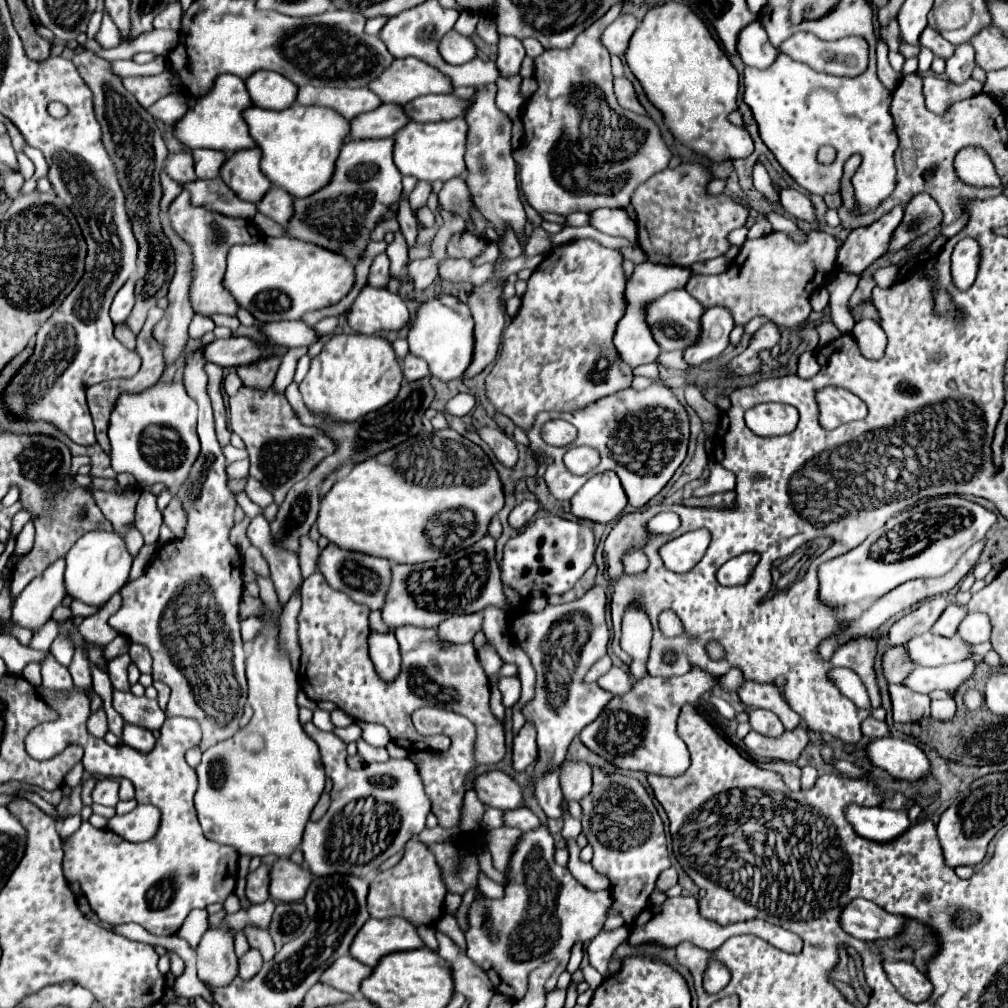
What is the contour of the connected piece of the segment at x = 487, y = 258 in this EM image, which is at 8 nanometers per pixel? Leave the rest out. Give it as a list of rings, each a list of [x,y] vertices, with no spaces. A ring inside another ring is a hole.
[[[490,242],[490,244],[486,246],[486,250],[484,250],[478,258],[472,260],[472,264],[474,264],[474,266],[480,266],[480,264],[484,264],[484,262],[492,262],[492,260],[496,260],[498,256],[500,256],[500,248],[498,248],[498,244],[496,244],[496,242]]]

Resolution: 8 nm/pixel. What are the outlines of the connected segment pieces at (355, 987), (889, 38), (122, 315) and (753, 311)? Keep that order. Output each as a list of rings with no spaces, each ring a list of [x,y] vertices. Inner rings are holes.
[[[342,956],[340,960],[336,960],[332,966],[328,966],[322,976],[320,982],[322,984],[330,984],[336,990],[348,992],[358,996],[360,992],[360,982],[372,972],[372,968],[360,964],[358,960],[354,960],[352,956]]]
[[[892,18],[892,20],[888,22],[888,26],[882,26],[882,28],[880,28],[880,40],[886,42],[888,50],[896,50],[896,52],[898,52],[900,42],[896,40],[896,36],[898,36],[898,28],[896,28],[896,20]]]
[[[130,278],[116,294],[112,308],[110,308],[110,318],[114,320],[114,324],[126,322],[130,310],[134,306],[134,278]]]
[[[772,232],[768,236],[762,236],[758,240],[746,240],[740,248],[736,260],[732,260],[730,268],[720,276],[692,276],[686,284],[686,290],[704,306],[712,308],[716,304],[732,308],[736,316],[736,324],[748,324],[754,316],[768,316],[774,324],[784,328],[794,328],[802,322],[806,322],[810,314],[810,294],[824,284],[824,276],[828,276],[834,270],[838,252],[838,242],[832,234],[826,232],[810,232],[808,240],[804,244],[794,244],[786,234]]]

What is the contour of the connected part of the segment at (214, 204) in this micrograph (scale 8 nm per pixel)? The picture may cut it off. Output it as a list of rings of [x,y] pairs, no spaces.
[[[220,178],[194,180],[182,184],[182,188],[190,194],[192,206],[204,206],[224,216],[244,218],[244,220],[252,220],[256,214],[256,206],[252,202],[240,200]]]

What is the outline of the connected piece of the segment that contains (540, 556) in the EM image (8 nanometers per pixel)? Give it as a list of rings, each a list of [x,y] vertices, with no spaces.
[[[548,514],[526,524],[522,534],[506,542],[500,566],[502,582],[518,590],[522,598],[562,594],[570,590],[576,584],[576,580],[594,564],[594,552],[596,540],[594,532],[588,526],[582,526],[576,520],[566,520]]]

